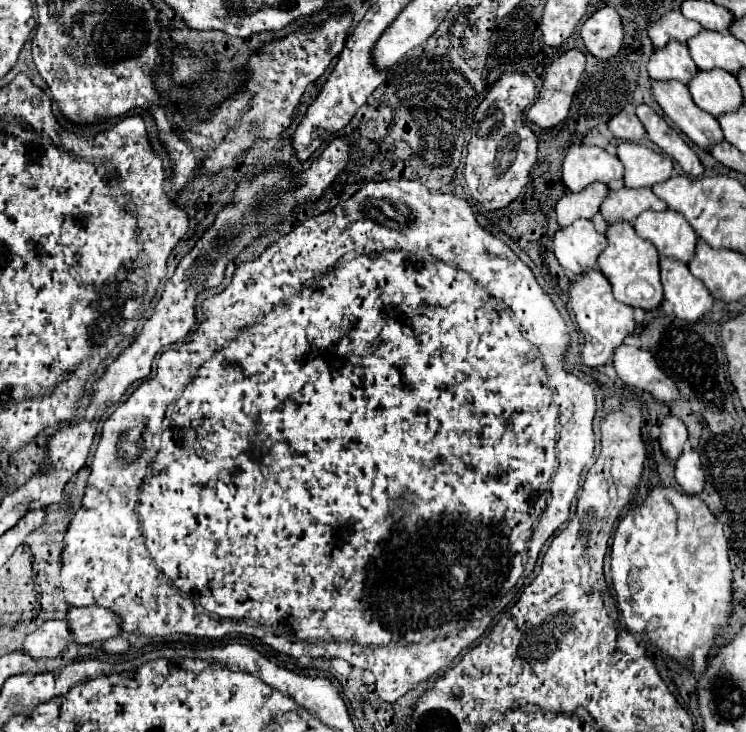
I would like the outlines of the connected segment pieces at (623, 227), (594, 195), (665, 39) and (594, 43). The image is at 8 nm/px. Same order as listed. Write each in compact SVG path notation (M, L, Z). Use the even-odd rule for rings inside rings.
M628 222L608 226L606 238L608 246L598 256L598 268L612 284L614 298L618 298L618 302L624 302L632 308L642 308L646 312L656 310L664 300L660 284L660 256L656 248L648 240L638 238L632 224Z
M590 184L588 188L584 188L578 194L564 194L558 204L556 204L556 216L558 216L558 224L560 226L570 226L576 218L586 218L592 220L598 210L600 204L604 202L604 198L608 196L608 186L606 184Z
M668 12L648 28L648 34L654 48L664 48L670 40L678 40L680 44L686 44L688 38L700 34L700 28L702 28L700 22L686 20L680 12Z
M604 6L604 8L596 10L584 22L580 36L584 40L586 50L592 56L596 56L600 60L608 60L608 58L616 56L622 46L622 40L624 40L622 18L614 8Z

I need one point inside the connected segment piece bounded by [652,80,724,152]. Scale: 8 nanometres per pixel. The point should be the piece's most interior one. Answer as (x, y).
(703, 130)

